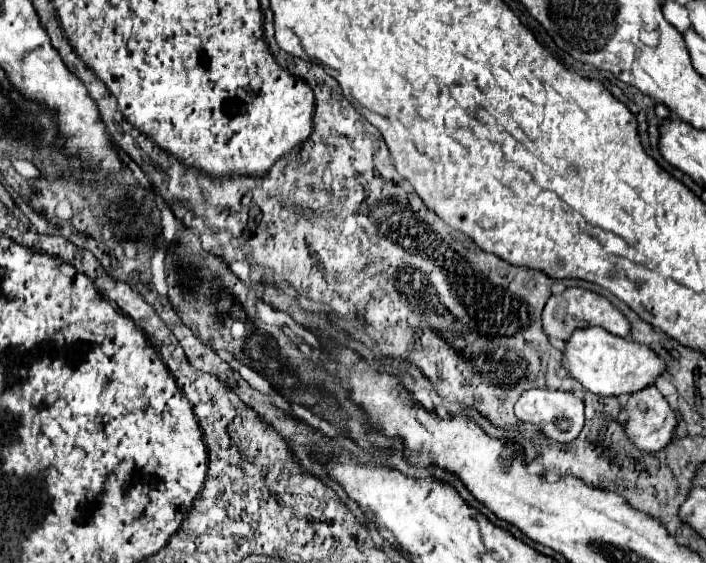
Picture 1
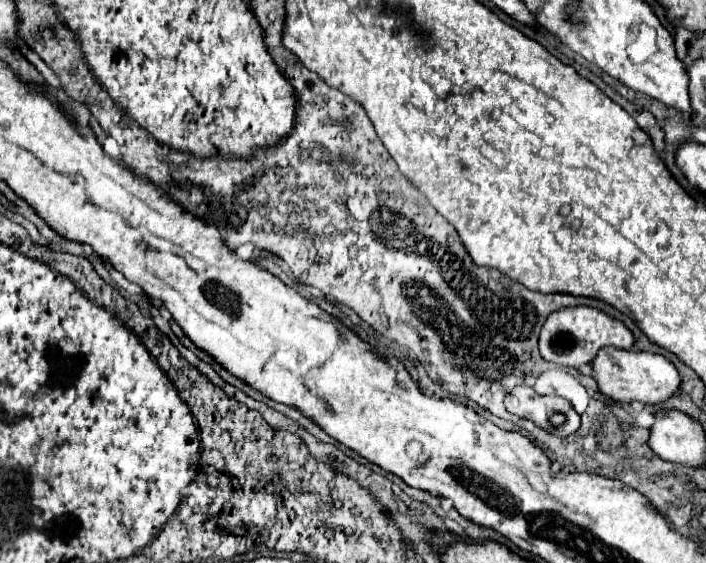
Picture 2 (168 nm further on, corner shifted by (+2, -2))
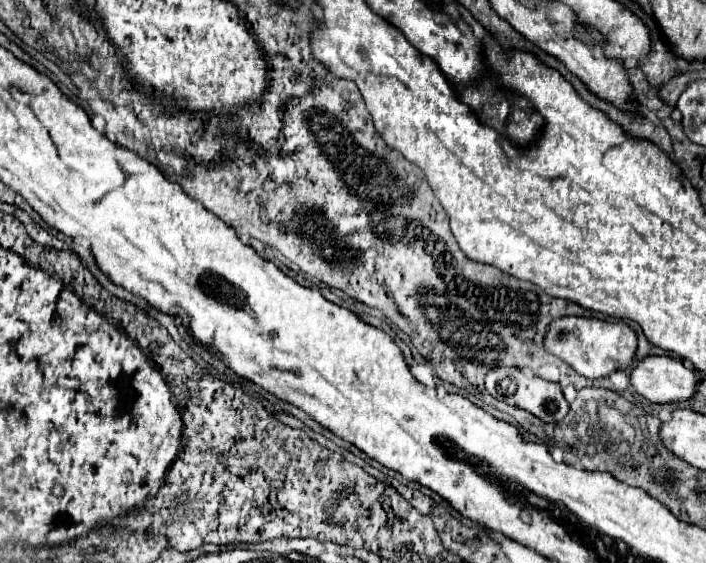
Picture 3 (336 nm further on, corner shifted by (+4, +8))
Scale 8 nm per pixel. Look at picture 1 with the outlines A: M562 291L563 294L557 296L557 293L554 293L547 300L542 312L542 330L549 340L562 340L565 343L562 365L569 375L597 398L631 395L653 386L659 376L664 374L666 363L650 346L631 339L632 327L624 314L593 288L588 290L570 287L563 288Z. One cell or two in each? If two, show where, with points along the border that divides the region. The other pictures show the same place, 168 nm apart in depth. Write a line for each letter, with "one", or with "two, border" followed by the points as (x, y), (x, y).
A: two, border (630, 338), (614, 335), (603, 327), (591, 326), (577, 329), (564, 342)

